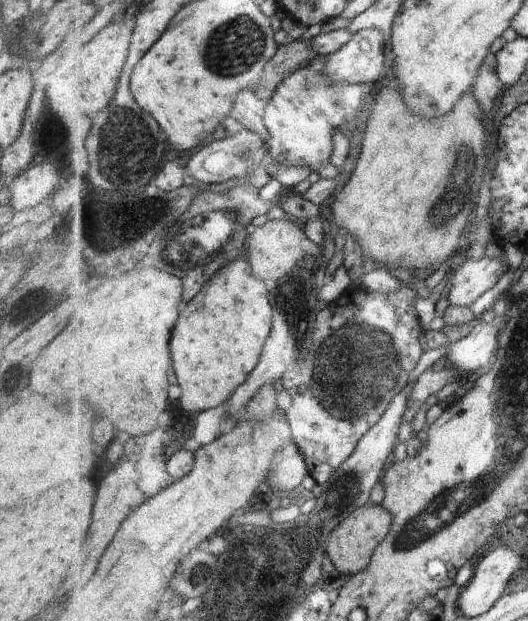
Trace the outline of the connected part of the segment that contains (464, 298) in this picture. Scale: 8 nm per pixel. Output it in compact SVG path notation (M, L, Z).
M485 256L485 259L477 261L473 257L468 258L451 279L450 303L471 307L479 297L495 287L503 271L506 271L505 263L499 259Z

